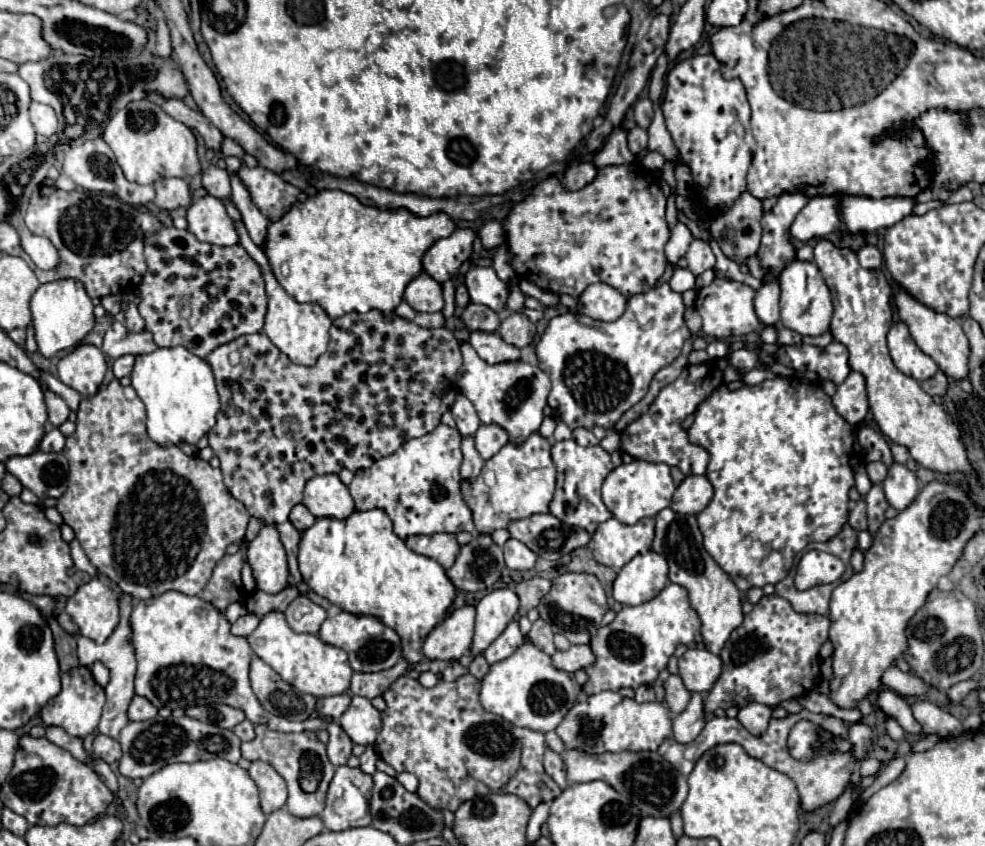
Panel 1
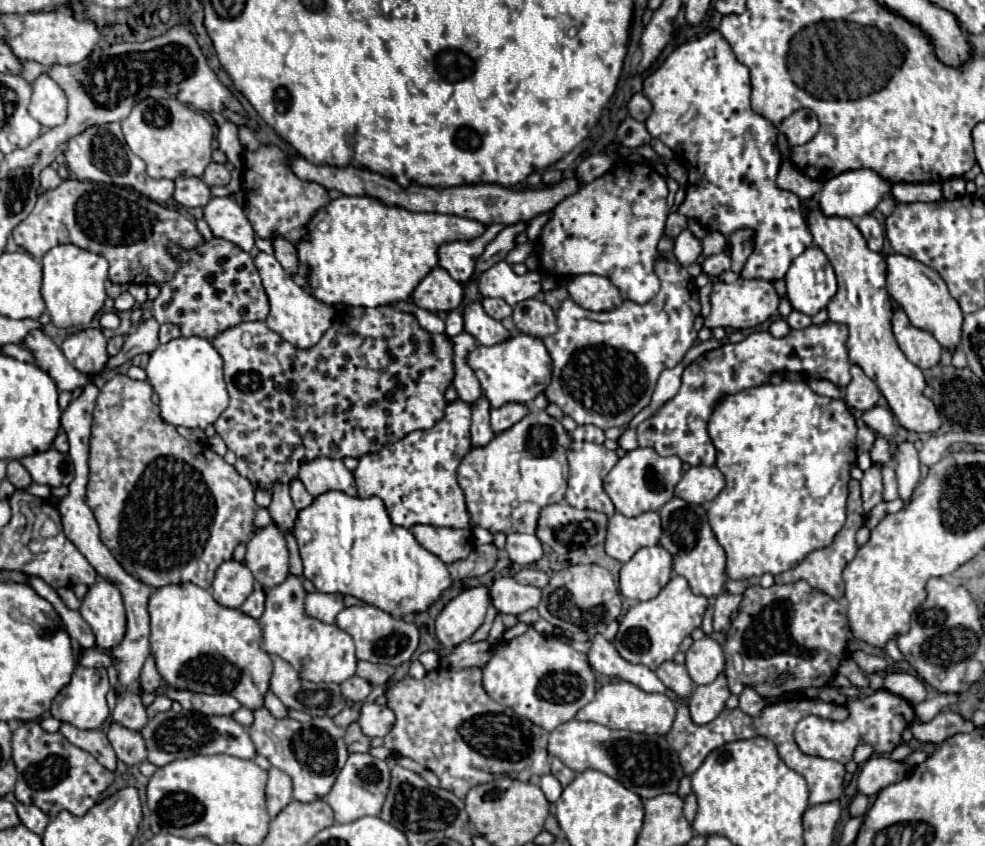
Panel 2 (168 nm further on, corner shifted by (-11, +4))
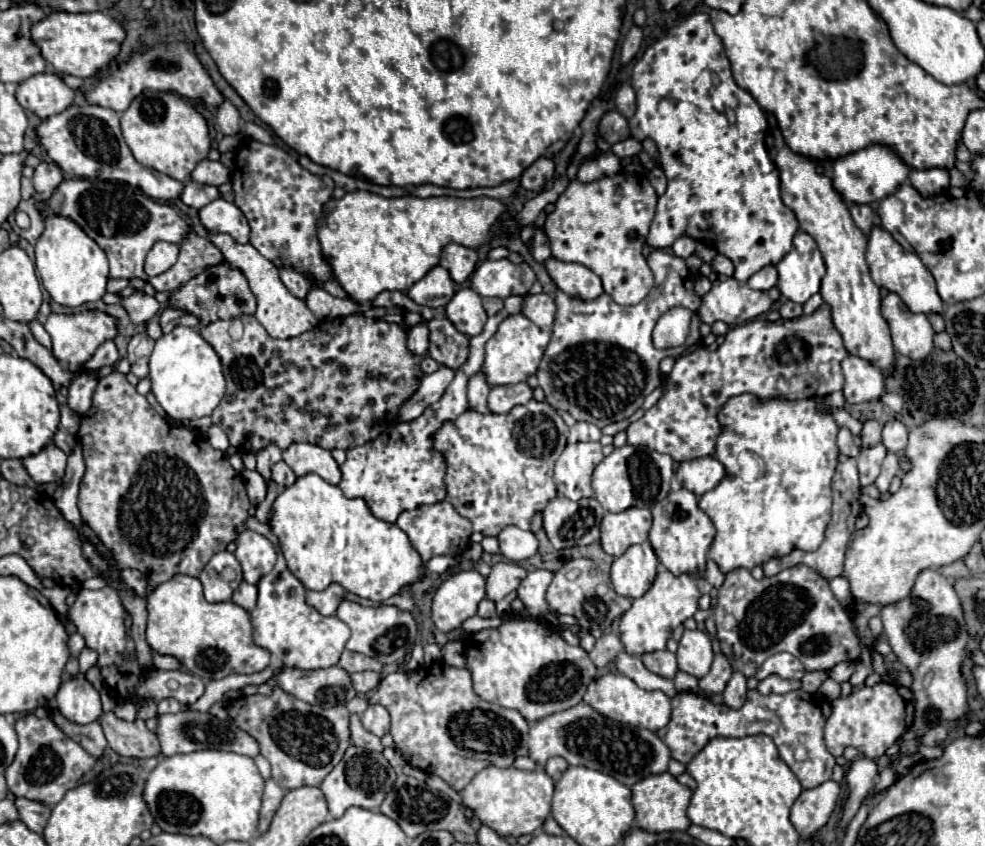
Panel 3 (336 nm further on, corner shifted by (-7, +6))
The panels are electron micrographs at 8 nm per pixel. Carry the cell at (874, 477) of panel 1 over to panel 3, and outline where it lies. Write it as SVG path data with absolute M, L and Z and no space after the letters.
M867 421L861 431L861 447L867 449L867 447L881 443L881 431L883 431L883 427L877 421Z

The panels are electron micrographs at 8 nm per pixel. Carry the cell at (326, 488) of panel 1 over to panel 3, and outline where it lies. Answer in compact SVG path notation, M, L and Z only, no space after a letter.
M293 443L287 451L283 451L283 461L293 469L297 477L315 473L331 485L337 485L341 481L339 465L331 457L331 453L321 447L309 443Z

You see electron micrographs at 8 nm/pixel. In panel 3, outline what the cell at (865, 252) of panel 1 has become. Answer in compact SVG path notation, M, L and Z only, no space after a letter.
M851 205L849 211L851 211L851 217L853 217L855 225L865 235L869 235L871 229L873 229L873 211L871 211L871 207L869 205Z

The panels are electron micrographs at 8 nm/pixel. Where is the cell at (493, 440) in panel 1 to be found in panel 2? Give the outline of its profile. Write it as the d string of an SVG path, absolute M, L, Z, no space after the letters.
M519 403L501 405L499 409L491 409L491 427L493 427L493 431L501 433L501 431L509 429L523 415L527 415L527 411L529 411L529 407L527 405L519 405Z

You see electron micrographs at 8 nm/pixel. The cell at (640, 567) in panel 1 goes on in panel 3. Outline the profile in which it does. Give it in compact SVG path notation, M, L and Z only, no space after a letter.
M647 541L631 545L611 565L613 589L629 599L645 595L657 577L657 565L657 555Z

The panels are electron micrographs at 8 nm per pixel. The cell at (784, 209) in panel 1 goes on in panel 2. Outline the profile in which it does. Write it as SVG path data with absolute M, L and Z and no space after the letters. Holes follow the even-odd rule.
M711 29L703 37L675 47L671 55L667 55L667 59L661 63L661 67L657 67L643 81L643 95L653 105L651 117L645 121L647 131L651 137L661 139L673 151L677 161L681 159L681 163L685 163L689 175L685 201L679 205L677 213L669 213L665 223L665 237L675 239L683 229L687 229L689 219L699 221L707 231L721 231L725 237L737 229L755 229L757 233L753 235L753 253L745 261L741 277L765 281L783 279L791 261L807 247L811 247L813 239L803 219L801 199L775 185L781 159L777 151L779 129L751 109L749 69L737 61L731 45L717 29ZM719 185L735 189L735 193L725 193Z

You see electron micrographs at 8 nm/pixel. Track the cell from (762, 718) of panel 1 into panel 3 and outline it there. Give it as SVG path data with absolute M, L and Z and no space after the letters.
M733 673L731 681L727 683L727 687L723 691L725 705L739 709L745 705L745 697L747 697L747 679L741 673Z

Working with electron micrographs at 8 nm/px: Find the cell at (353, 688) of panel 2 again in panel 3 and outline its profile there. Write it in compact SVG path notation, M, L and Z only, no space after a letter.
M361 671L361 673L353 673L351 675L351 683L353 683L353 689L357 693L369 693L371 689L375 689L379 685L379 673L373 673L373 671Z

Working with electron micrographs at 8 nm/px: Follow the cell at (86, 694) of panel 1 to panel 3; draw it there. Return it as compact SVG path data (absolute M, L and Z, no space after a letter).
M85 675L63 679L55 703L63 717L79 725L93 723L103 713L99 691L85 679Z

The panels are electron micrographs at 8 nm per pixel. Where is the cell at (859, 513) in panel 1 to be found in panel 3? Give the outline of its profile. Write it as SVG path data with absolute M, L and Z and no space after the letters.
M879 443L871 449L861 449L859 457L857 457L857 467L859 467L859 477L861 477L861 487L869 487L875 483L879 471L881 471L881 463L887 455L887 449Z

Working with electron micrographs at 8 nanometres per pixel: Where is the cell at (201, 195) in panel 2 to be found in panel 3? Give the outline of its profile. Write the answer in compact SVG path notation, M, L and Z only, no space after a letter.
M193 179L185 181L183 183L183 193L181 193L181 201L189 207L195 207L195 209L201 209L205 207L207 203L211 203L213 199L219 197L219 191L217 187L211 187L211 185L201 185Z

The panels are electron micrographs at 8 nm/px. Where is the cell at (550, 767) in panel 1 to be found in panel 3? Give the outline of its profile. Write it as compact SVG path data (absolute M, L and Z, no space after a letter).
M549 759L543 769L545 769L545 773L547 773L553 781L559 781L561 775L563 775L563 771L565 771L567 767L569 767L569 765L567 765L565 759Z

